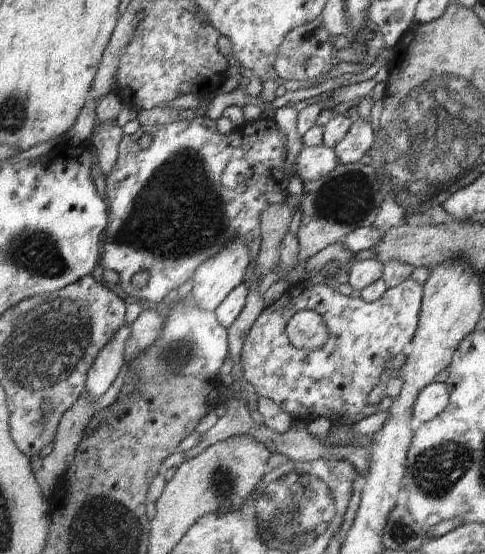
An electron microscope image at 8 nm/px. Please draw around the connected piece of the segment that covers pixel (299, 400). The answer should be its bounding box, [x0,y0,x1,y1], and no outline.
[240,278,423,425]

